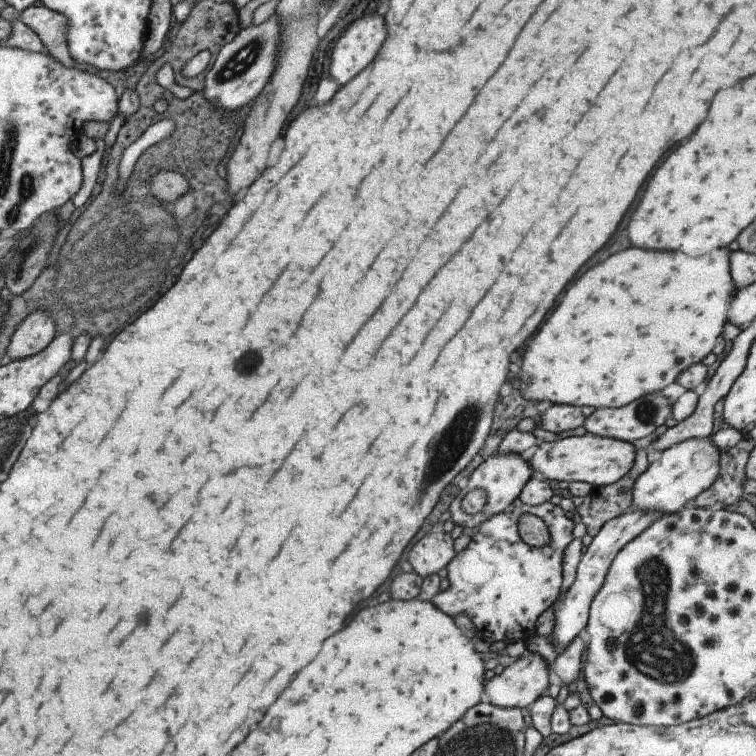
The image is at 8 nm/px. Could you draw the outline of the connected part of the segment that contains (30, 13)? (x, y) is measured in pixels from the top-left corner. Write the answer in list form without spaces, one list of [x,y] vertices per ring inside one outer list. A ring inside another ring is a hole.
[[[29,5],[21,10],[20,20],[29,26],[42,41],[45,51],[67,67],[74,67],[74,59],[67,45],[69,22],[66,16],[47,6]]]

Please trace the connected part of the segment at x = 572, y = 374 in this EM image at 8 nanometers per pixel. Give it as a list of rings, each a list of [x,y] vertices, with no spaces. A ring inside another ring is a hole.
[[[626,248],[622,252],[616,252],[608,260],[588,268],[580,278],[576,278],[564,294],[558,298],[556,308],[552,314],[540,324],[540,328],[534,332],[534,336],[528,340],[524,350],[524,364],[520,372],[520,390],[523,397],[529,401],[539,403],[542,400],[550,400],[555,404],[567,404],[577,407],[594,406],[594,408],[623,407],[634,402],[641,396],[661,391],[668,384],[676,382],[678,375],[684,372],[692,364],[700,363],[701,360],[712,352],[716,346],[718,336],[724,330],[727,320],[728,303],[736,291],[736,284],[731,277],[729,258],[731,250],[728,248],[716,248],[700,258],[690,258],[682,252],[662,252],[662,250],[642,250],[642,248]]]

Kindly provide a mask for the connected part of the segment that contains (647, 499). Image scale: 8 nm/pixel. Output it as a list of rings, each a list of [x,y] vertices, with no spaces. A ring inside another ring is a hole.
[[[711,437],[688,439],[664,449],[662,456],[648,465],[636,479],[632,489],[632,507],[641,511],[675,513],[684,509],[684,504],[704,492],[718,478],[721,452]]]

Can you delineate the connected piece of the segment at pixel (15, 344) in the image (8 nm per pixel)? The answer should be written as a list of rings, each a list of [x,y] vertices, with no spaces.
[[[45,310],[30,313],[11,336],[7,348],[8,360],[25,359],[43,351],[54,340],[57,334],[55,328],[54,316]]]

